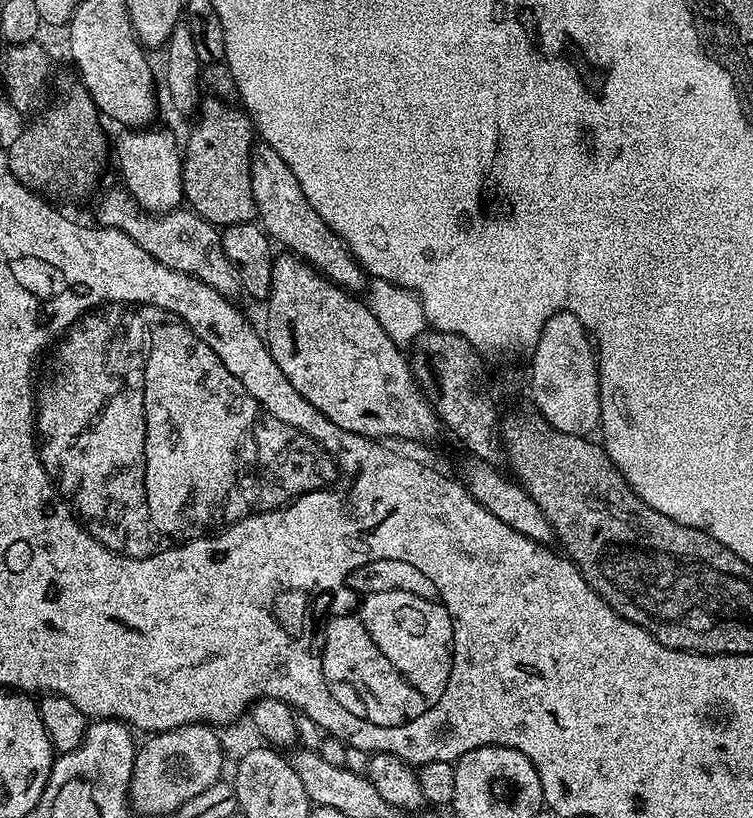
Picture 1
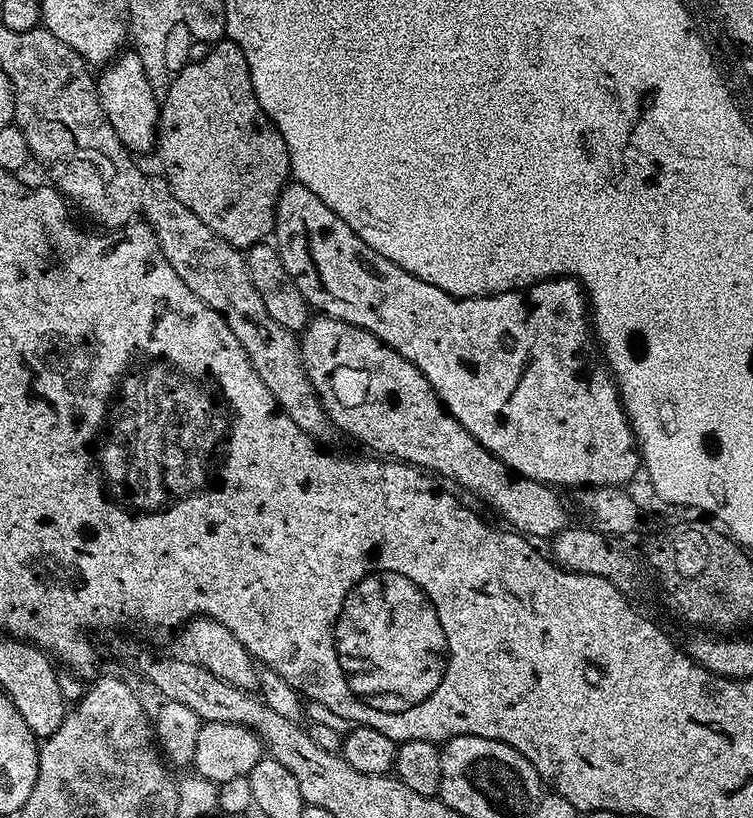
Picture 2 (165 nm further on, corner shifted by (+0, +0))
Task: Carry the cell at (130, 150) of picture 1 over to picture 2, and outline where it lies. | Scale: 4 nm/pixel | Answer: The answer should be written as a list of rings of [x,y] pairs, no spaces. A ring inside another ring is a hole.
[[[133,50],[121,51],[101,72],[104,73],[99,73],[96,93],[110,126],[114,126],[114,134],[118,134],[120,141],[133,154],[148,152],[151,148],[153,151],[158,140],[160,100],[152,93],[154,84],[143,69],[142,58]]]

